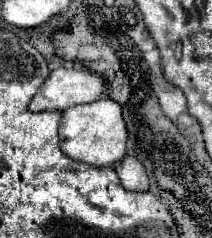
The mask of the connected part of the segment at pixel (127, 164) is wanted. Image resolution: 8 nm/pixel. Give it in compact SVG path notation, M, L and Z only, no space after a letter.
M124 157L114 163L114 171L120 177L120 183L126 191L148 191L150 179L144 171L144 165L136 157Z

